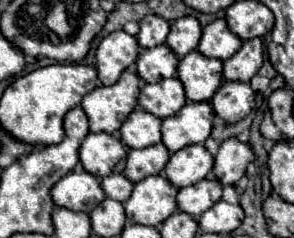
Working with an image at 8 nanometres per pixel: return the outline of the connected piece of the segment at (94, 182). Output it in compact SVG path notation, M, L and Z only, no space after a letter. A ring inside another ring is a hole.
M73 170L53 186L51 198L57 206L65 206L69 210L91 212L99 202L103 202L105 192L97 176L85 170L79 170L79 172Z

